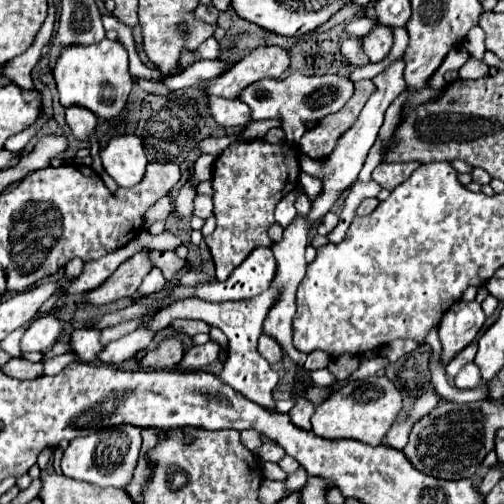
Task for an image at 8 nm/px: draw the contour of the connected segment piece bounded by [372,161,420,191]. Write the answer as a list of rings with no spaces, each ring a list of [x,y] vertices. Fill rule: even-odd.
[[[412,161],[412,163],[380,163],[372,171],[372,179],[378,185],[382,185],[384,189],[392,191],[396,185],[400,185],[402,181],[406,181],[418,165],[420,163],[416,163],[416,161]]]

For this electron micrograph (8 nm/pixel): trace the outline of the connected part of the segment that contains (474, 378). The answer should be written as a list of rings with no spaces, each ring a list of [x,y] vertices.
[[[468,363],[460,369],[460,373],[456,375],[456,387],[458,389],[470,389],[474,385],[480,385],[480,369],[476,369],[476,363]]]

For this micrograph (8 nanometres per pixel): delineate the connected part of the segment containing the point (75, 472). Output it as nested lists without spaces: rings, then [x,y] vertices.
[[[120,425],[70,441],[68,449],[62,455],[62,473],[66,477],[74,477],[96,487],[128,485],[128,481],[132,481],[132,473],[136,469],[136,461],[140,455],[140,431],[140,427]]]

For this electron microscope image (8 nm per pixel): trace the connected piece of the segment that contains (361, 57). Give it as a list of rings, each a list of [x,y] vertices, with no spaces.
[[[344,39],[342,41],[342,53],[346,55],[346,59],[350,61],[350,65],[366,65],[368,57],[362,51],[362,41],[356,39]]]

